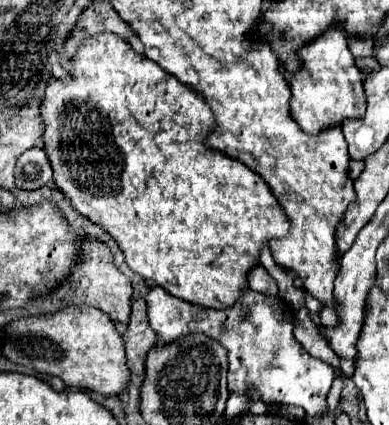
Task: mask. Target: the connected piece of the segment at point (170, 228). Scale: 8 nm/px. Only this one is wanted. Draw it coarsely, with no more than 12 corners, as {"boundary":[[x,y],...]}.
{"boundary":[[119,35],[39,107],[53,181],[211,309],[289,233],[213,113]]}

